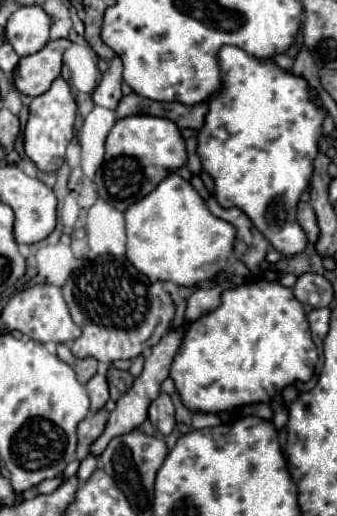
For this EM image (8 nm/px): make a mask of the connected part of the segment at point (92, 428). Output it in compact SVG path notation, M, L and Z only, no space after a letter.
M103 408L103 410L95 412L93 416L87 416L85 420L79 422L79 428L77 428L77 436L79 436L77 460L83 460L89 454L89 444L101 436L107 418L109 418L109 410Z

